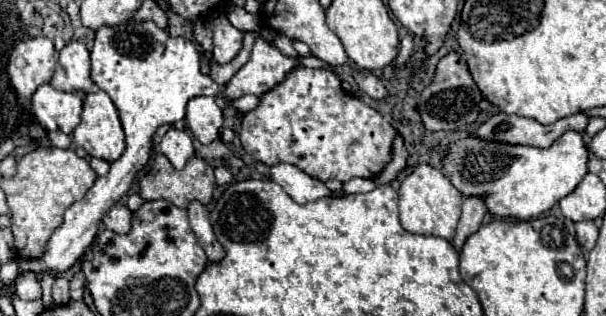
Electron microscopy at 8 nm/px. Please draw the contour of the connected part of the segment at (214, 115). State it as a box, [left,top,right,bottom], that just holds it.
[186,96,224,144]

